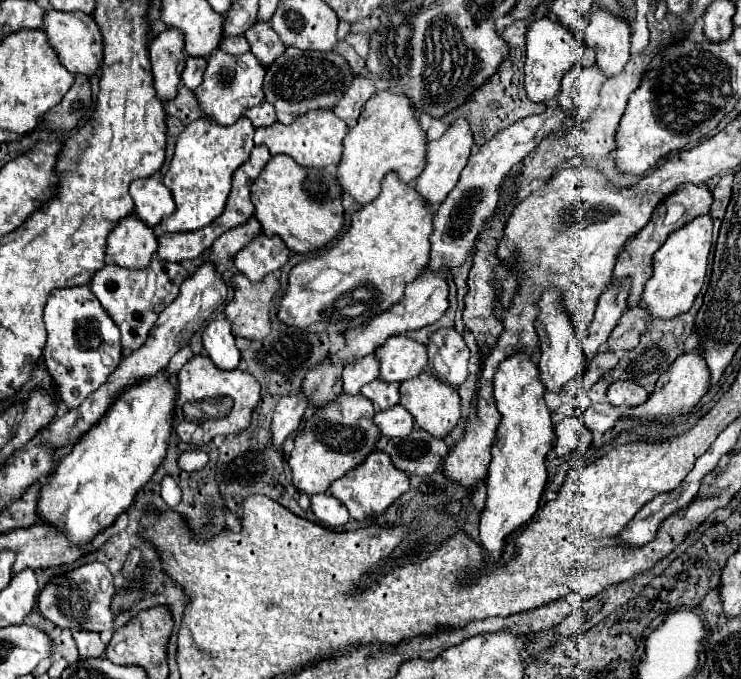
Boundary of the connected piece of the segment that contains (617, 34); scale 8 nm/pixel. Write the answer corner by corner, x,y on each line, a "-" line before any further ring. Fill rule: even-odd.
607,9
593,15
585,29
585,45
595,53
595,65
605,79
623,71
629,61
629,25

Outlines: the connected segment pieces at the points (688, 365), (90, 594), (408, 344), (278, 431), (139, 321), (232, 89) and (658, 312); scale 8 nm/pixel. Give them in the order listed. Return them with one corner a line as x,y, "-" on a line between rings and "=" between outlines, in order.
693,349
691,353
685,353
681,355
673,365
671,369
667,369
657,385
655,385
655,391
649,395
649,399
643,403
643,405
637,405
633,409
629,409
629,413
623,417
623,421
629,421
633,417
667,417
667,419
677,419
681,415
687,415
697,403
699,399
707,393
707,387
709,387
709,369
701,357
701,351
699,349
=
87,563
73,571
55,575
39,593
39,611
45,619
61,629
85,629
85,631
111,631
113,613
109,609
111,595
115,593
113,575
103,563
=
407,335
389,337
387,343
375,351
375,359
379,361
379,379
387,383
403,383
427,367
425,345
=
303,395
299,397
283,397
273,413
273,421
271,421
271,443
273,447
281,449
283,441
297,431
303,413
307,411
307,399
=
157,257
151,259
147,269
119,269
119,265
107,263
103,269
99,269
99,273
95,273
89,289
121,329
123,347
139,349
145,343
159,313
177,297
179,287
187,275
189,273
179,263
159,261
=
217,49
207,61
207,69
203,73
203,83
199,85
199,89
195,89
203,117
207,117
223,127
233,125
235,121
239,121
245,115
247,109
251,109
263,101
263,91
261,91
263,77
265,77
265,67
259,65
259,61
255,59
253,53
233,57
233,55
223,53
221,49
=
709,215
697,217
685,227
673,231
669,235
669,241
655,253
653,257
653,277
645,285
643,303
651,311
653,317
671,319
679,313
685,313
693,307
695,297
699,295
705,275
707,275
707,263
709,263
709,249
711,249
711,233
713,233
713,221

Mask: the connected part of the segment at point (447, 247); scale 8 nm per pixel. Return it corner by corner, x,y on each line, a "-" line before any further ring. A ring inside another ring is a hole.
551,105
547,111
521,119
515,125
503,129
497,133
491,141
487,141
477,153
469,157
467,167
463,169
457,185
451,189
447,199
437,207
435,213
435,233
431,235
431,261
429,269
439,271
445,267
459,267
467,257
473,253
477,235
481,233
481,227
487,217
493,215
497,207
497,197
499,197
499,185
503,177
523,161
539,143
545,139
551,131
555,131
559,125
563,125
565,115
561,113
561,107

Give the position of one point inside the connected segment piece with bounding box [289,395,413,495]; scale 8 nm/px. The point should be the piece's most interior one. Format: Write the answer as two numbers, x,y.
340,435

